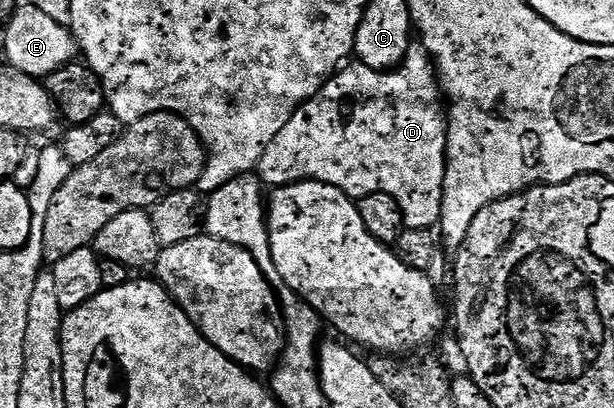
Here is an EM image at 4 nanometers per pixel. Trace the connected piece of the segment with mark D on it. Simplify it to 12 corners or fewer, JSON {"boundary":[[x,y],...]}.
{"boundary":[[434,61],[339,68],[256,172],[392,194],[406,228],[444,202]]}

